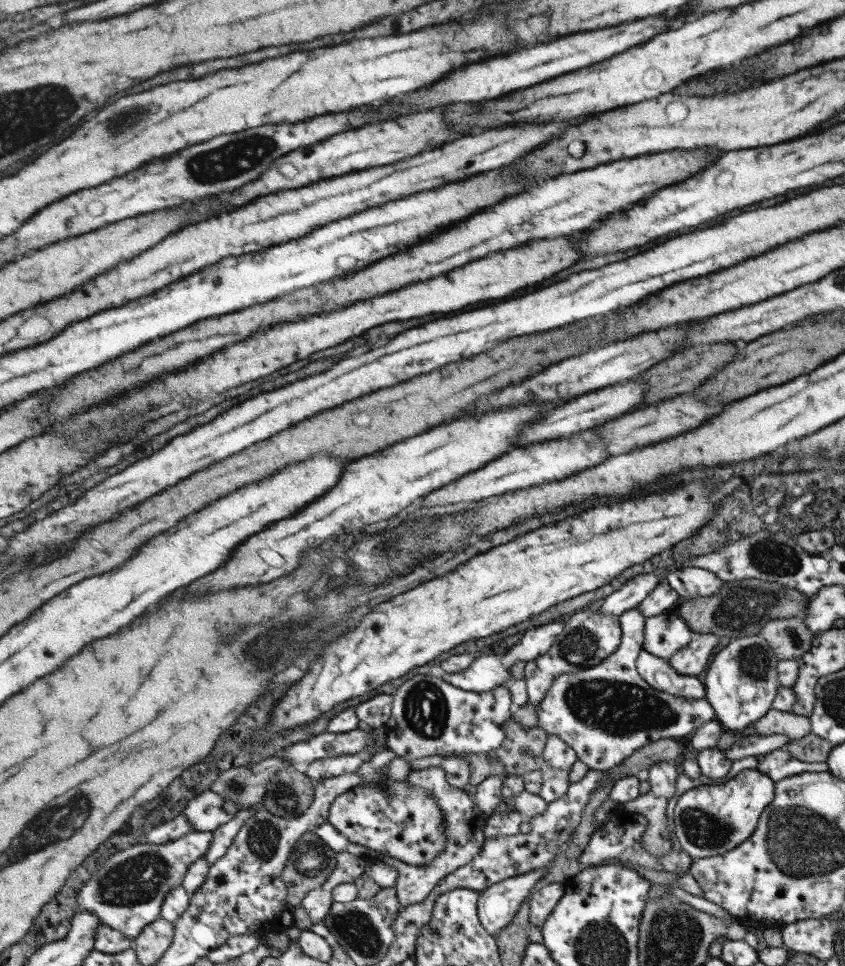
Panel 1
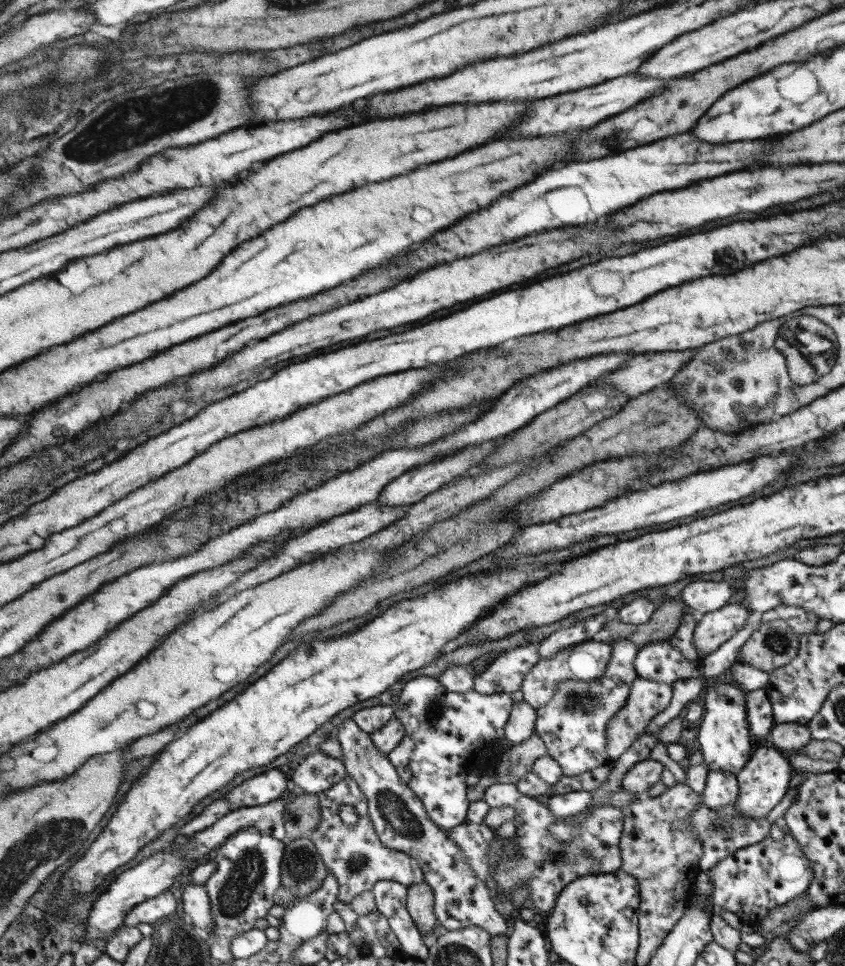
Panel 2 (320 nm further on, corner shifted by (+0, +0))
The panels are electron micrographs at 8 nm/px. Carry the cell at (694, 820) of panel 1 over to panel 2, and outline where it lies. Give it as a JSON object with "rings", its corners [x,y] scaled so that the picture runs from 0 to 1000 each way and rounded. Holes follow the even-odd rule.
{"rings":[[[909,769],[896,774],[882,793],[870,802],[873,822],[870,833],[865,833],[867,839],[879,845],[886,845],[891,849],[905,845],[910,839],[914,839],[927,826],[931,825],[934,821],[931,812],[934,812],[937,797],[934,789],[929,787],[927,777],[915,774]]]}

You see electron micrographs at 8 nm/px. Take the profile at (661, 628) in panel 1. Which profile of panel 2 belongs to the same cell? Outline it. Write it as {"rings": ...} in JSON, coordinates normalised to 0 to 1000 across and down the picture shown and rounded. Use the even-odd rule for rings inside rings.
{"rings":[[[776,663],[756,670],[749,689],[754,701],[785,708],[831,700],[830,689],[818,687],[788,663]]]}

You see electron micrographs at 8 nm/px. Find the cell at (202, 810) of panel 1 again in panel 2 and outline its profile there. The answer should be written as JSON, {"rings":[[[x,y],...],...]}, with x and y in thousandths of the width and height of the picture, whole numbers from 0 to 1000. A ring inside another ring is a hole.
{"rings":[[[331,796],[312,799],[297,804],[283,815],[279,815],[266,825],[266,828],[278,837],[307,834],[329,828],[340,820],[342,806]]]}

